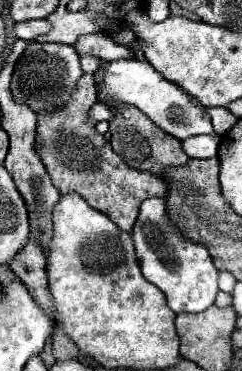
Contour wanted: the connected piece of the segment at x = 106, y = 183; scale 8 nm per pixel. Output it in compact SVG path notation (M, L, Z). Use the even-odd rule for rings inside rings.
M84 73L78 79L74 97L64 105L48 113L38 113L38 141L40 157L52 177L52 183L60 193L74 191L88 205L106 213L122 231L132 231L138 217L138 207L148 197L164 197L168 193L166 183L152 173L136 171L128 167L110 147L108 139L96 131L96 123L90 121L90 107L98 101L98 89L94 75Z

